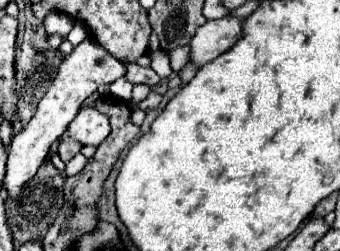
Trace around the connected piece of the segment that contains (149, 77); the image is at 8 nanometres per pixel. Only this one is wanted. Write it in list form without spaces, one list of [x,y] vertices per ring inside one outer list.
[[[128,64],[128,74],[126,78],[132,82],[132,84],[148,84],[148,86],[156,86],[160,84],[160,76],[152,70],[152,68],[142,68],[142,66],[136,66],[136,64]]]

